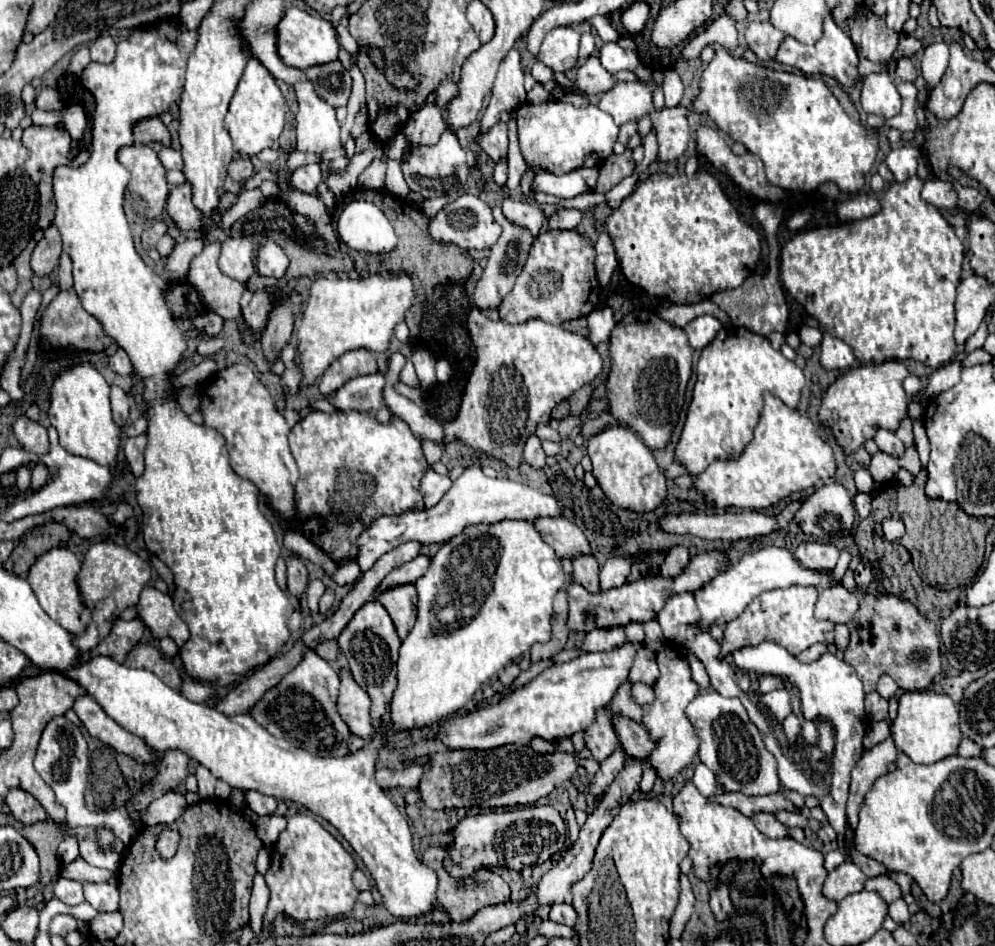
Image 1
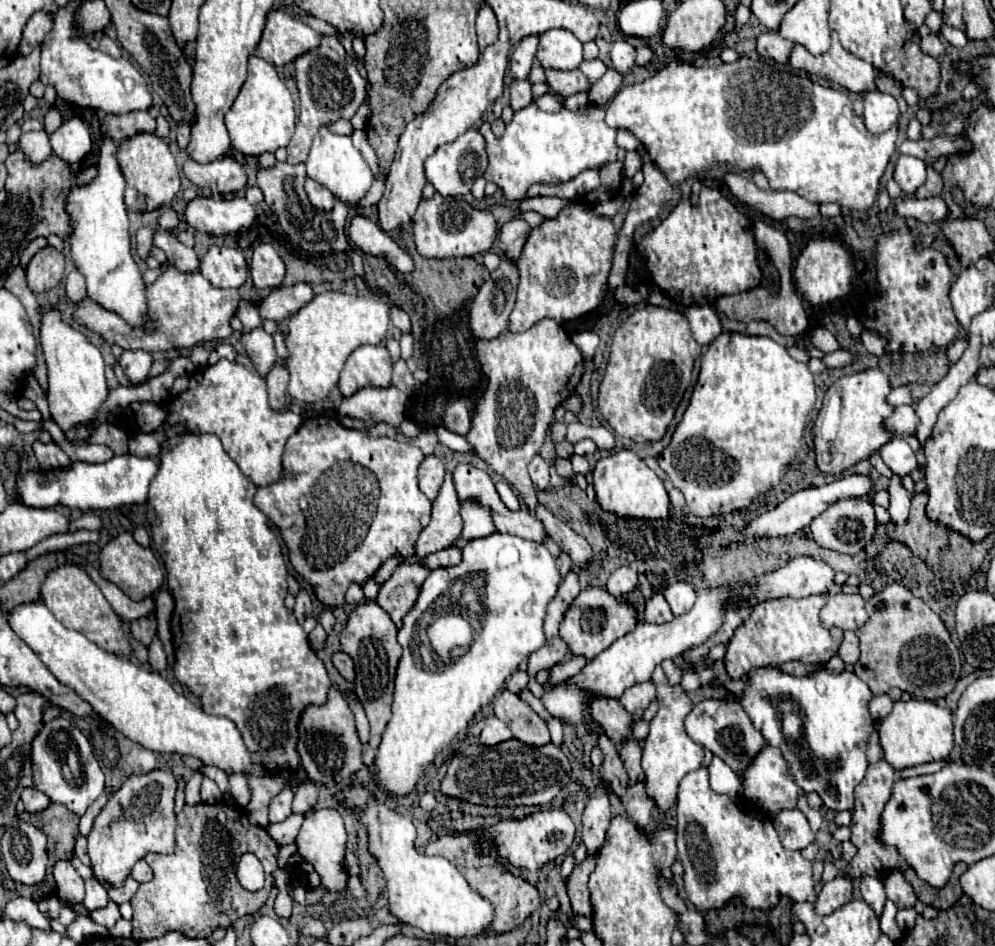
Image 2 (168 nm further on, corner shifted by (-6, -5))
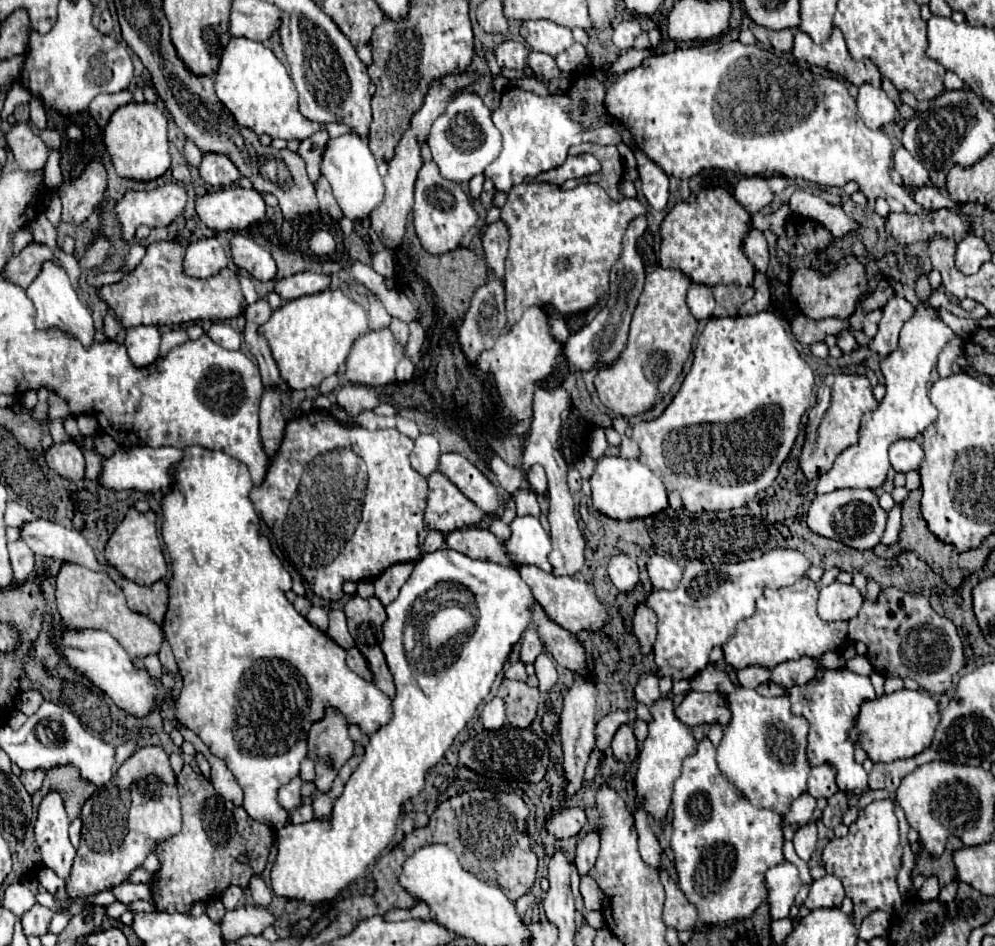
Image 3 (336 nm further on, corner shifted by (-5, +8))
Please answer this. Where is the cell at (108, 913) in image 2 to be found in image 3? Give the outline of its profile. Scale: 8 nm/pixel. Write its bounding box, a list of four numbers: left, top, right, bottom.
[111,882,153,904]

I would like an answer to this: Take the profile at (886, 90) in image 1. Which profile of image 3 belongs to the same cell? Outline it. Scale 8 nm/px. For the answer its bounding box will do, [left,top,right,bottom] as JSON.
[857,84,895,130]

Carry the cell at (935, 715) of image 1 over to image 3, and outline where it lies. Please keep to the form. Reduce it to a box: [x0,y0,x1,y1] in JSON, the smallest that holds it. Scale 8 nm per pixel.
[849,690,939,762]

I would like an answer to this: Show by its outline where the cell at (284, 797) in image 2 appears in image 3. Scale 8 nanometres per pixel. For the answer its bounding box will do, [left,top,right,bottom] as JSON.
[279,778,301,812]

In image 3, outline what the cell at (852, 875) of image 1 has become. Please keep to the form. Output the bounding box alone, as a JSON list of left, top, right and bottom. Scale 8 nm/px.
[805,876,843,910]

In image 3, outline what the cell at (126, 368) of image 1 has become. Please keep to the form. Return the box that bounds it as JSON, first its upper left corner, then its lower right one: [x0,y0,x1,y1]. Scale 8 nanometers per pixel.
[125,326,161,366]

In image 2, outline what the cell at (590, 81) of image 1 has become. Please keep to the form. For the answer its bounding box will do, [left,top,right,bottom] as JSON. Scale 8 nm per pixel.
[546,69,592,97]

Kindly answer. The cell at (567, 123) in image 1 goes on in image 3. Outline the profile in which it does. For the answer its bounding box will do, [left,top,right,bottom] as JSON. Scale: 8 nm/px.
[485,88,621,192]

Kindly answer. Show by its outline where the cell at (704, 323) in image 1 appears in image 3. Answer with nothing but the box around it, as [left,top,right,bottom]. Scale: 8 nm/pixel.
[687,284,715,320]

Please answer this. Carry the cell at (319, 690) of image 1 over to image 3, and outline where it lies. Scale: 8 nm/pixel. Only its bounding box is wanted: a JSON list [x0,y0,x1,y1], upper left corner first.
[309,710,353,792]

